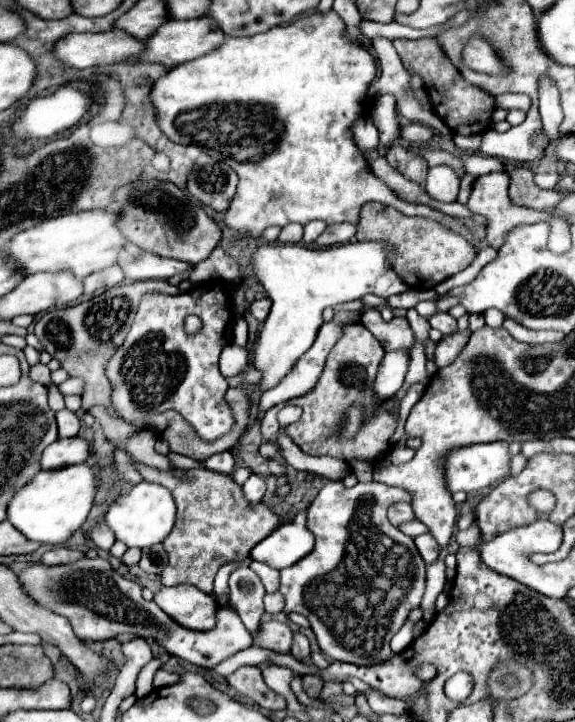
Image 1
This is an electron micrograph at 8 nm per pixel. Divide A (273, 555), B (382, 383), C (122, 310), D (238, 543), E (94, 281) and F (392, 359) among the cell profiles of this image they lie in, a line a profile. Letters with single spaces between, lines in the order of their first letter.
A
B F
C
D
E

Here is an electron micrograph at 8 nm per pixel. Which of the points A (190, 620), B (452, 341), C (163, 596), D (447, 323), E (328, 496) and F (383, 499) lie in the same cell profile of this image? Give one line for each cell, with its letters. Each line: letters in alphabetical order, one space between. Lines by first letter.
A C
B
D
E F

